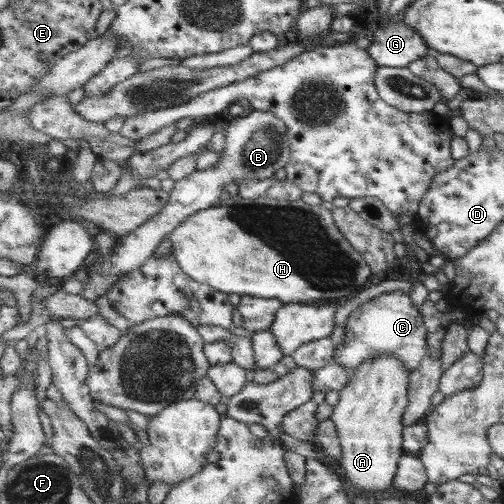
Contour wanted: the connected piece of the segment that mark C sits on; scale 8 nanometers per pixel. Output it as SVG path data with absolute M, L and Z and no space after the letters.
M408 291L383 293L359 305L345 322L345 343L336 350L335 361L341 363L350 375L356 372L365 360L383 355L393 355L402 360L410 374L420 369L421 362L429 354L427 349L427 328L423 324L423 314L419 312Z

